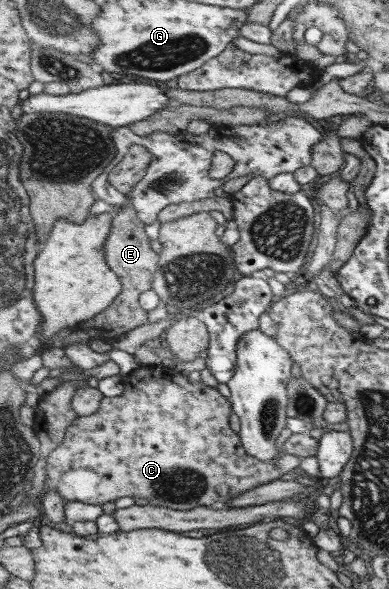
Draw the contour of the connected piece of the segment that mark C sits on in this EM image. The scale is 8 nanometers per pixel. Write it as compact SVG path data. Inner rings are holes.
M142 365L139 369L133 371L132 374L124 376L124 381L126 388L124 393L116 397L105 396L101 404L102 409L95 415L88 417L78 416L77 421L67 430L64 443L57 450L52 451L50 457L48 457L46 491L60 492L60 496L64 497L66 503L74 500L100 506L102 503L108 503L108 501L116 501L118 497L144 497L148 499L149 503L155 506L188 511L200 506L217 507L226 505L232 498L236 498L236 496L250 489L255 489L260 485L280 480L280 477L286 475L286 473L298 473L298 465L302 463L303 457L292 454L281 454L279 459L261 462L258 458L248 455L241 441L241 436L238 432L234 431L231 425L231 417L233 415L232 403L218 389L208 387L206 383L190 381L188 377L180 375L174 370L168 370L163 366L145 367Z

